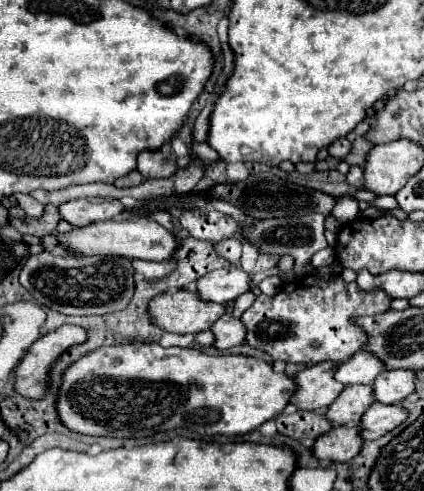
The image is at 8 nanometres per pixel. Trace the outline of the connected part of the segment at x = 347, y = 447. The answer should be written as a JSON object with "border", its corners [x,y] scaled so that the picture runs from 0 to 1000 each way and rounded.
{"border":[[[837,866],[823,870],[785,870],[767,886],[757,886],[738,906],[738,927],[757,939],[800,939],[814,943],[833,935],[851,919],[851,886]]]}

